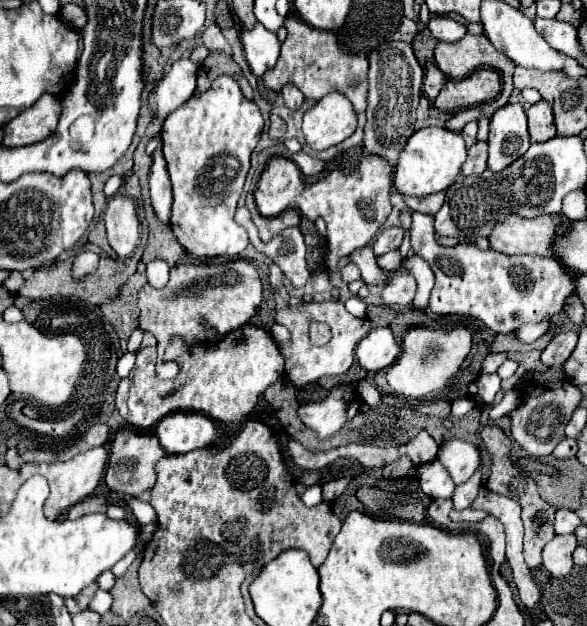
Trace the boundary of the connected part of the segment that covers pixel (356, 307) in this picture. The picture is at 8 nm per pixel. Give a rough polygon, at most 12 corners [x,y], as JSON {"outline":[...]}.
{"outline":[[359,296],[345,302],[347,312],[365,318],[367,304]]}

